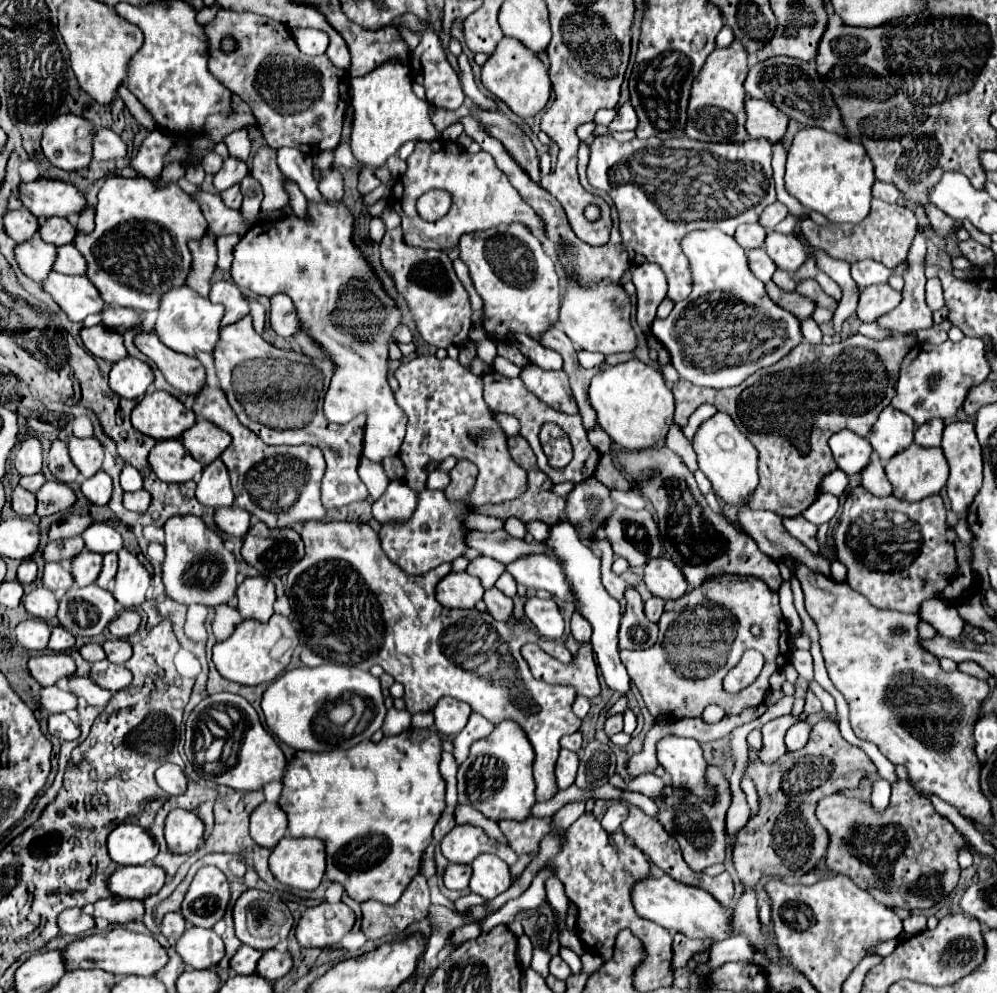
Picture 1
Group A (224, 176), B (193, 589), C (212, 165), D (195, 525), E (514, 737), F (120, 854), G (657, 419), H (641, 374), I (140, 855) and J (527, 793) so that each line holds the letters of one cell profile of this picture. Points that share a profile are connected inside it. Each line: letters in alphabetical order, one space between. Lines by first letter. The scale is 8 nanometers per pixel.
A
B D
C
E J
F I
G H

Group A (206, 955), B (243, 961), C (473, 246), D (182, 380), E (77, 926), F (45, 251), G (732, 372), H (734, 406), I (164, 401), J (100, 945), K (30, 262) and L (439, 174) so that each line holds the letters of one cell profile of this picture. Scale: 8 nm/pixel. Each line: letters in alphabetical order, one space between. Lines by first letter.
A
B
C
D
E
F K
G
H
I
J
L

